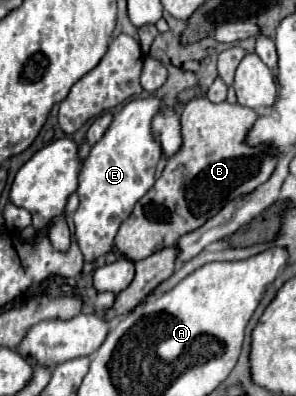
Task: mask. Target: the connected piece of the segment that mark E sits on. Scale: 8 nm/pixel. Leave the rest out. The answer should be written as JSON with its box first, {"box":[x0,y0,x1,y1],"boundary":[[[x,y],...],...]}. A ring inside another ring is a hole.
{"box":[75,97,163,263],"boundary":[[[135,97],[113,119],[107,133],[91,147],[79,173],[79,209],[75,211],[75,237],[87,263],[113,251],[113,237],[119,225],[131,215],[135,203],[155,183],[155,169],[161,157],[159,141],[153,135],[151,121],[159,113],[163,99]]]}

